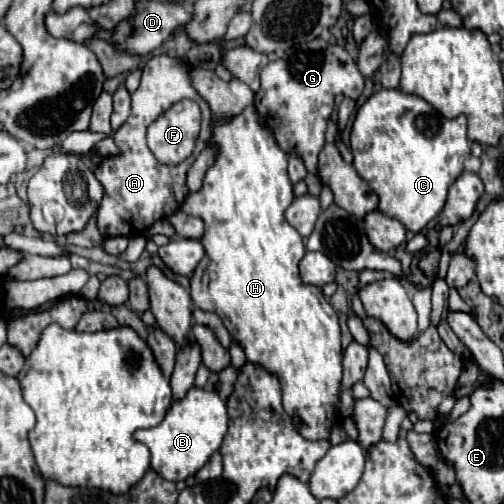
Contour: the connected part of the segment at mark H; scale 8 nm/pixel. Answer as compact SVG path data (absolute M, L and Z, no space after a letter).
M247 106L241 114L231 116L229 120L221 120L221 118L213 118L211 124L211 136L207 140L209 146L217 148L217 158L213 162L213 166L209 166L205 178L203 178L203 186L197 192L197 212L195 216L201 218L205 222L205 232L201 236L201 244L205 248L205 256L203 260L197 264L193 278L191 278L191 298L193 304L201 310L207 312L215 312L223 324L227 326L231 338L235 342L239 342L239 346L245 350L247 360L253 364L261 364L263 368L267 368L269 372L279 376L281 388L283 388L283 408L285 412L293 418L295 428L301 432L301 436L305 436L307 440L321 440L321 438L329 438L331 426L335 422L335 410L339 406L339 382L341 382L341 330L339 330L339 322L337 322L337 314L331 308L331 304L323 298L323 292L317 290L315 286L307 286L303 284L303 280L299 278L299 262L305 256L305 246L303 246L303 238L301 234L285 220L285 210L287 206L295 200L293 196L293 184L289 180L287 174L287 154L277 146L271 130L261 122L255 106Z

